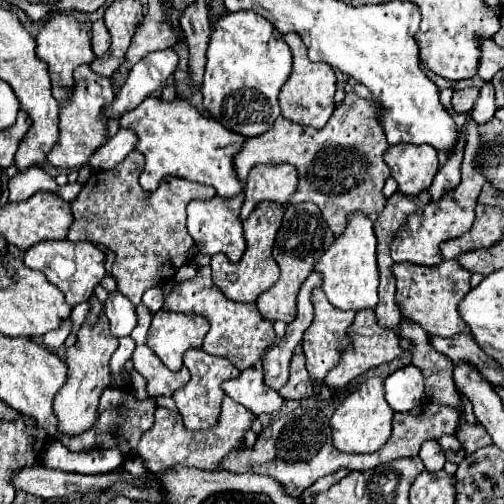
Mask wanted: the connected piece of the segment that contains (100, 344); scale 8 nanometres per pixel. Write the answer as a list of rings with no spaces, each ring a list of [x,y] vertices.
[[[91,296],[91,304],[93,304],[93,312],[89,320],[79,328],[75,346],[65,350],[63,362],[67,364],[67,382],[53,400],[53,412],[59,422],[59,434],[65,436],[79,436],[95,426],[99,398],[111,380],[109,360],[119,346],[119,342],[109,334],[109,320],[103,314],[103,304],[95,296]]]

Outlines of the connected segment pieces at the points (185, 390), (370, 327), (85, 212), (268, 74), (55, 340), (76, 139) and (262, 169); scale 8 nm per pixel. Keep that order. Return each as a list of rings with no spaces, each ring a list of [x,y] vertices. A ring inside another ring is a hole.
[[[187,350],[183,356],[183,364],[191,372],[191,382],[181,386],[181,390],[173,392],[173,400],[177,404],[179,414],[183,416],[183,424],[187,430],[207,430],[217,424],[217,416],[221,410],[221,400],[223,400],[223,390],[221,384],[229,378],[237,378],[239,370],[227,360],[227,358],[217,358],[213,354],[205,354],[205,350]]]
[[[373,310],[357,312],[357,316],[355,316],[355,320],[353,320],[348,333],[351,339],[350,345],[345,348],[343,358],[339,360],[339,364],[323,380],[331,388],[343,388],[355,376],[367,372],[369,368],[375,368],[375,366],[385,364],[385,362],[391,362],[391,360],[395,360],[395,358],[399,358],[403,354],[403,350],[399,348],[399,336],[393,330],[383,328],[383,326],[377,324],[377,318],[375,318]]]
[[[131,152],[123,162],[107,172],[97,172],[81,190],[79,198],[71,202],[75,222],[67,234],[69,240],[89,240],[103,244],[115,254],[111,276],[117,282],[117,290],[125,294],[135,306],[141,302],[141,294],[165,280],[171,280],[175,272],[189,262],[189,250],[193,238],[187,234],[185,208],[193,200],[209,200],[217,192],[211,186],[195,184],[183,178],[165,178],[153,194],[141,190],[133,180],[133,158],[141,154]]]
[[[251,10],[225,14],[215,22],[207,44],[207,66],[201,84],[203,106],[211,118],[219,120],[227,130],[245,138],[259,136],[269,130],[281,114],[277,94],[291,74],[291,50],[281,40],[281,32]],[[229,102],[229,116],[227,116]]]
[[[69,316],[69,318],[65,318],[65,322],[63,322],[57,330],[53,330],[53,332],[49,332],[49,334],[43,336],[43,344],[45,344],[47,348],[63,346],[63,342],[65,342],[65,338],[71,334],[71,330],[73,330],[73,320],[71,320],[71,316]]]
[[[81,64],[73,72],[73,76],[75,76],[73,94],[69,96],[69,102],[59,106],[59,140],[47,158],[47,162],[53,164],[55,168],[69,168],[69,170],[81,168],[93,156],[93,152],[105,142],[107,124],[99,114],[103,106],[111,104],[115,98],[111,80],[99,78],[99,74],[93,74],[89,64]]]
[[[291,164],[277,166],[253,166],[245,180],[245,202],[241,206],[239,218],[245,220],[251,210],[261,200],[275,200],[279,204],[287,204],[289,194],[297,188],[297,170]]]

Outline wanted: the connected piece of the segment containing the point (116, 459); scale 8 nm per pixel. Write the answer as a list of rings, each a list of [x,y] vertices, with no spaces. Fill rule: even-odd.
[[[47,442],[43,452],[43,462],[47,468],[57,468],[63,472],[77,472],[77,474],[101,474],[101,472],[115,472],[123,466],[125,454],[121,448],[95,448],[93,452],[71,452],[61,442]]]

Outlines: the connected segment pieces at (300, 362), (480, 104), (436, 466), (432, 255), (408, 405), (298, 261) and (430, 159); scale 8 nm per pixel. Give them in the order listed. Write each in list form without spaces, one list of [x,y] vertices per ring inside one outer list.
[[[303,354],[293,356],[289,382],[279,390],[279,394],[285,400],[301,400],[301,398],[313,396],[313,384],[311,384],[309,372],[305,368],[305,356]]]
[[[485,82],[479,88],[479,98],[473,104],[469,116],[477,122],[477,124],[485,124],[495,116],[495,90],[491,82]]]
[[[433,440],[433,442],[425,442],[425,444],[421,446],[419,458],[423,460],[423,464],[425,464],[425,468],[427,468],[429,472],[441,470],[441,468],[445,466],[445,462],[447,462],[441,446],[439,446],[435,440]]]
[[[467,116],[467,146],[465,146],[465,158],[461,164],[461,182],[457,188],[445,192],[439,202],[435,204],[439,210],[429,210],[429,204],[423,206],[421,210],[417,210],[417,214],[413,214],[413,218],[409,218],[409,222],[405,222],[405,226],[401,226],[401,230],[397,230],[389,252],[391,258],[395,262],[413,262],[413,264],[421,264],[421,266],[435,266],[441,262],[441,252],[439,252],[439,244],[449,240],[449,238],[457,238],[459,234],[465,234],[471,224],[473,224],[473,210],[477,206],[477,196],[485,184],[485,178],[475,170],[473,166],[473,158],[477,154],[479,148],[479,132],[477,132],[477,124]]]
[[[405,366],[385,380],[385,400],[393,412],[409,412],[425,402],[423,376],[415,366]]]
[[[313,202],[287,206],[283,224],[277,232],[275,246],[273,246],[273,258],[281,270],[281,276],[269,290],[261,292],[255,302],[259,312],[263,314],[263,318],[273,320],[273,322],[281,320],[285,324],[289,324],[295,318],[297,292],[299,292],[301,284],[307,280],[307,276],[311,274],[317,258],[321,258],[321,254],[331,246],[331,242],[333,242],[333,232],[329,230],[327,222],[321,216],[321,210]]]
[[[395,144],[389,146],[383,158],[391,168],[391,176],[399,184],[399,192],[409,196],[417,196],[419,192],[427,190],[439,170],[437,150],[433,150],[429,144]]]

